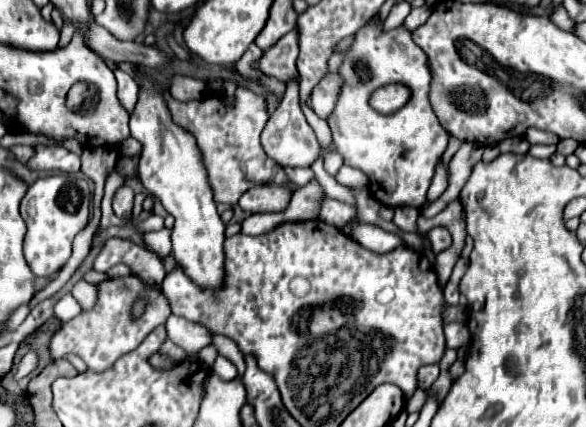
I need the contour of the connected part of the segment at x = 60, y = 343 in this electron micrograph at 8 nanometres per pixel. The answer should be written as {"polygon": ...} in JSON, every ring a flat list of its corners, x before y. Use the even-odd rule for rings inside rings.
{"polygon":[[134,276,108,278,104,282,98,282,96,288,98,288,98,300,94,308,82,310,76,318,62,324,62,328,50,340,50,354,52,358,66,358,68,354,76,354,88,364,90,370,102,372,110,368,122,354,134,350,146,338,146,334,150,334,150,330,154,330,156,326,164,324,172,312,162,292,146,292,148,296,146,312,138,320,134,320,132,304,142,294,142,284]]}

